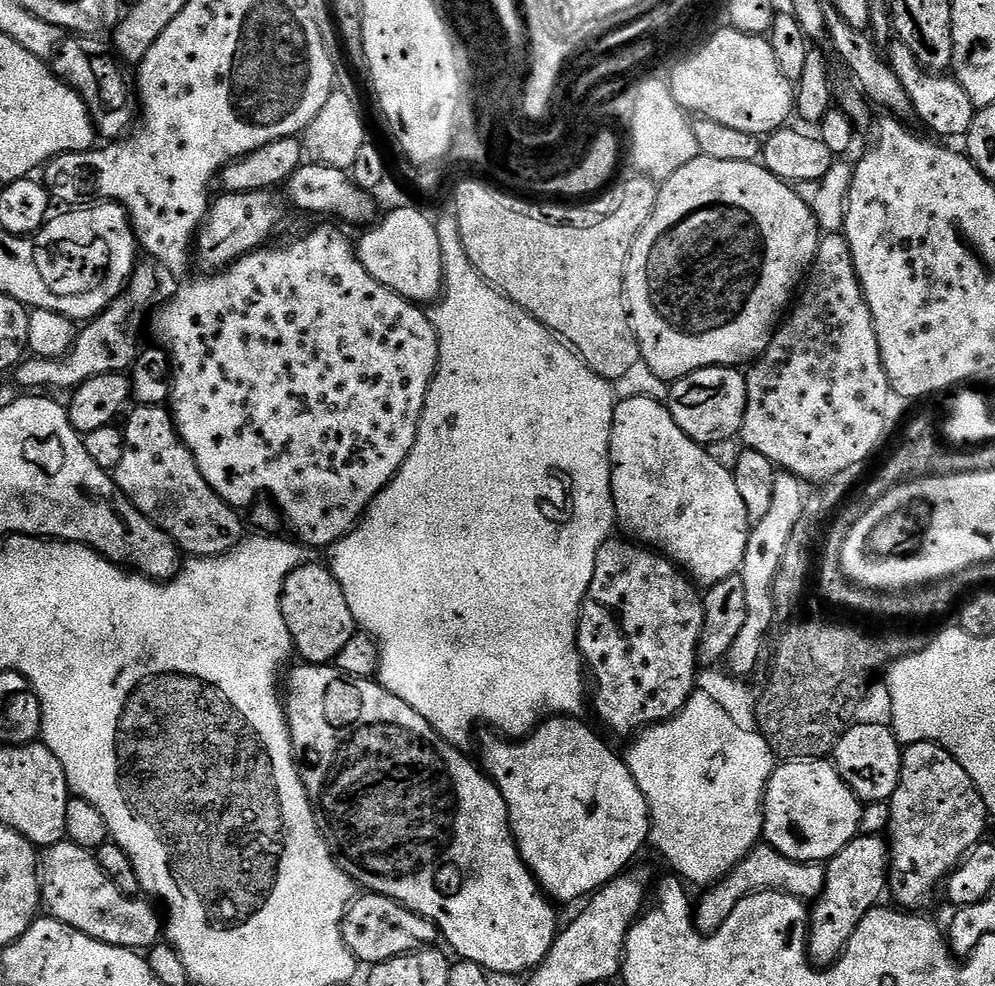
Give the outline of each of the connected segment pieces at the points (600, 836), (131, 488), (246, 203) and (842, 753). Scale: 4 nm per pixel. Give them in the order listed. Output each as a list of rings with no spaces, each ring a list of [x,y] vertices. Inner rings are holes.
[[[553,716],[545,719],[539,726],[533,728],[527,736],[517,739],[515,742],[509,742],[500,734],[491,735],[484,736],[480,740],[479,763],[482,765],[483,771],[487,772],[493,782],[496,783],[498,790],[502,794],[502,798],[506,802],[506,806],[508,807],[508,821],[512,827],[512,837],[516,840],[520,857],[528,865],[533,876],[536,877],[537,884],[544,889],[545,893],[553,901],[559,902],[559,900],[580,899],[580,901],[583,901],[585,898],[591,897],[593,892],[600,891],[604,885],[609,884],[609,882],[621,875],[627,869],[624,867],[639,854],[640,847],[643,844],[647,845],[649,843],[652,830],[650,805],[646,802],[646,798],[642,794],[638,782],[634,782],[625,757],[621,753],[619,756],[590,725],[583,724],[580,718]]]
[[[142,404],[133,407],[127,416],[122,424],[126,450],[114,473],[115,482],[124,497],[142,515],[150,518],[150,522],[154,522],[162,531],[170,534],[181,553],[189,557],[221,556],[222,553],[237,547],[246,532],[243,522],[240,521],[241,513],[230,507],[221,496],[214,494],[214,490],[210,490],[210,482],[202,478],[198,462],[194,462],[194,454],[190,454],[190,450],[176,432],[176,423],[172,420],[171,411],[159,404]]]
[[[275,191],[224,192],[209,203],[208,213],[200,224],[194,241],[195,259],[200,259],[201,269],[223,270],[243,256],[250,255],[269,243],[272,231],[280,224],[286,204],[276,197]],[[220,196],[220,197],[219,197]]]
[[[853,723],[836,743],[834,763],[838,774],[850,786],[850,790],[864,804],[883,804],[891,801],[900,781],[900,757],[902,745],[884,724]]]

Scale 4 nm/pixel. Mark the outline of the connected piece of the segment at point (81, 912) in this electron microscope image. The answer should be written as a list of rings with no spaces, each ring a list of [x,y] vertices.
[[[61,842],[50,849],[47,849],[42,856],[42,904],[46,909],[47,915],[55,918],[58,922],[62,922],[66,926],[74,926],[74,930],[78,930],[82,934],[86,934],[95,940],[106,942],[110,946],[118,946],[119,948],[131,948],[133,950],[147,950],[153,948],[154,945],[161,943],[162,940],[162,920],[156,917],[156,912],[147,904],[149,901],[144,898],[137,898],[135,896],[127,896],[122,894],[122,890],[118,890],[118,886],[112,879],[109,878],[108,873],[102,870],[102,866],[96,861],[95,855],[89,849],[78,846],[71,842]]]

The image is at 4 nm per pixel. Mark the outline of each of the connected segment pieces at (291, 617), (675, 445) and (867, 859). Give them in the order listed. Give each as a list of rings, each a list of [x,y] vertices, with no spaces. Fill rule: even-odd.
[[[318,562],[298,566],[284,580],[280,605],[295,651],[301,661],[309,664],[331,665],[358,628],[356,619],[352,617],[352,605],[346,602],[339,575]]]
[[[628,396],[625,400],[623,397],[617,403],[614,410],[612,433],[610,434],[610,458],[612,459],[612,497],[614,498],[614,506],[616,507],[616,519],[619,527],[621,529],[624,527],[629,532],[629,534],[627,533],[629,537],[635,538],[641,545],[647,546],[649,549],[659,550],[677,568],[687,573],[700,586],[711,586],[739,573],[742,562],[744,561],[744,555],[746,554],[750,521],[746,514],[746,505],[742,503],[742,498],[738,494],[738,486],[734,486],[734,478],[731,471],[718,466],[718,462],[714,462],[714,458],[710,458],[707,447],[695,444],[681,430],[678,422],[674,422],[674,418],[669,414],[667,407],[661,401],[659,404],[658,401],[651,400],[648,396]]]
[[[858,834],[827,861],[824,889],[811,905],[808,926],[808,955],[817,965],[828,966],[839,960],[864,915],[881,903],[880,895],[885,895],[888,887],[889,859],[890,844],[883,835]]]

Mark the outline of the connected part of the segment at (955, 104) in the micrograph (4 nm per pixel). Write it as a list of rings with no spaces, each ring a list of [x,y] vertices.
[[[898,38],[893,39],[888,46],[888,52],[886,48],[888,65],[894,70],[894,74],[898,74],[902,86],[906,86],[906,94],[910,94],[910,102],[916,111],[915,119],[921,120],[929,128],[927,131],[933,137],[967,137],[972,120],[978,110],[970,102],[970,94],[966,94],[966,90],[962,90],[962,86],[957,82],[955,75],[930,74],[928,69],[920,65],[918,58],[914,58],[914,50],[910,50],[910,46],[906,46],[906,42],[902,42]]]

